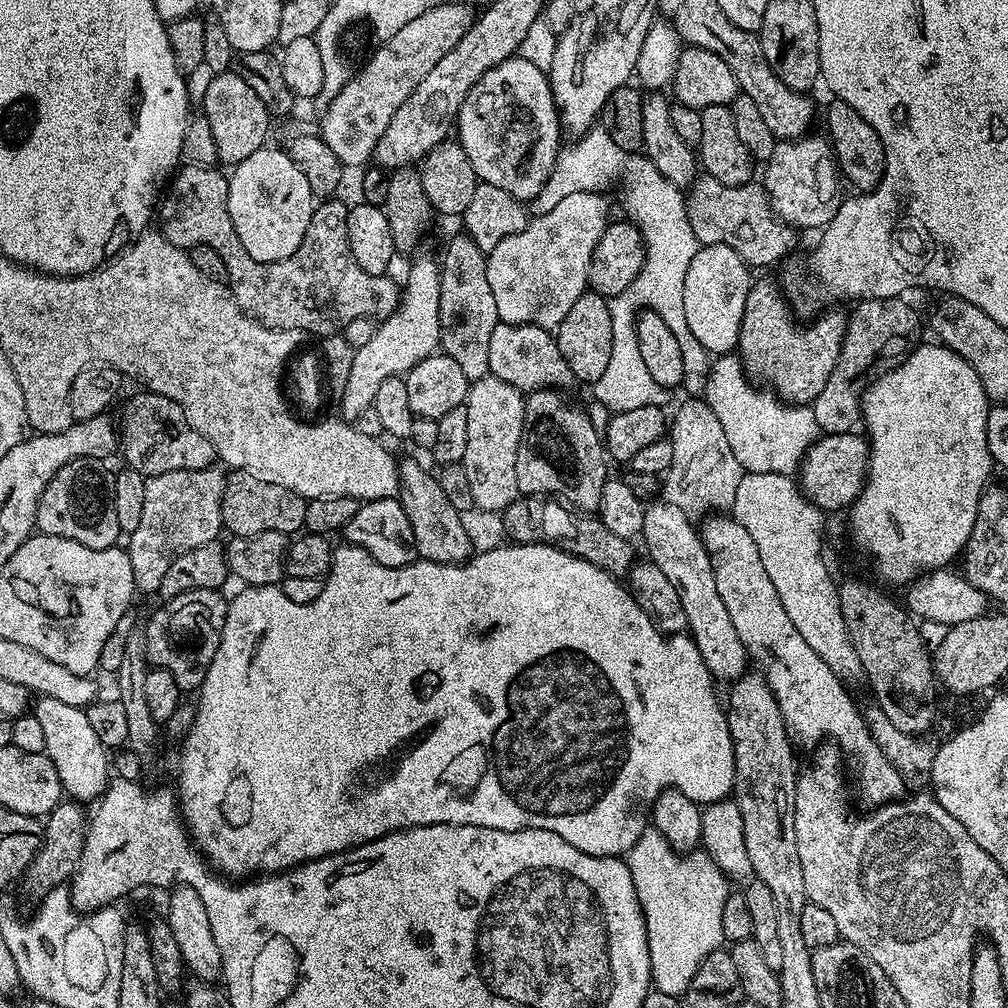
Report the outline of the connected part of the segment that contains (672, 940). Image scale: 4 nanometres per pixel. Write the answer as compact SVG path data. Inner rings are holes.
M645 830L626 854L638 902L644 911L655 991L677 998L687 993L698 966L725 943L722 909L730 880L704 850L681 854L655 830Z

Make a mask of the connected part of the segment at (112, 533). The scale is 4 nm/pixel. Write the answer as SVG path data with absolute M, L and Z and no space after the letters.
M82 458L62 466L54 478L42 490L42 498L36 511L36 528L39 535L54 538L70 538L70 542L82 542L90 550L111 548L121 539L118 514L114 511L113 473L102 460Z

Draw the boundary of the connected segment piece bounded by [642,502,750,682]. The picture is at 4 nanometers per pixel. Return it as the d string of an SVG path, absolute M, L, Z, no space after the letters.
M652 502L644 509L644 530L642 541L648 547L647 559L670 578L674 590L678 590L678 598L682 598L682 610L686 610L688 619L687 631L692 632L691 639L694 641L695 651L699 652L703 667L707 668L709 677L717 681L725 680L731 682L744 675L750 668L750 657L746 646L742 646L742 638L738 638L738 630L734 630L734 622L726 611L726 605L718 594L718 585L714 583L714 570L710 566L710 558L706 554L704 543L700 540L700 533L697 525L674 504L665 502Z

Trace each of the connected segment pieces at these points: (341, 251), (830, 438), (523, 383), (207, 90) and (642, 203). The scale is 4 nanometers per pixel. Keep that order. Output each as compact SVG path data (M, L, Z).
M184 164L170 182L169 202L164 208L166 214L160 231L167 240L179 248L190 250L194 245L208 245L222 258L226 264L227 286L232 297L248 316L267 328L298 330L309 337L323 338L343 333L344 328L354 318L383 318L388 316L400 304L401 285L391 280L391 275L375 276L366 274L358 262L354 262L354 254L348 245L348 236L344 232L344 223L348 221L349 207L335 198L324 198L312 209L310 226L306 230L306 238L302 238L302 246L290 254L290 258L278 262L254 262L250 254L246 254L246 246L238 239L238 230L234 230L234 222L230 222L228 209L228 176L219 169Z
M859 431L824 434L808 448L798 469L798 483L806 499L827 514L851 509L868 477L868 441Z
M499 323L494 326L494 334L490 334L488 371L525 394L540 388L568 390L574 384L572 371L566 366L566 358L562 358L562 350L558 350L555 335L533 324Z
M234 70L217 72L211 79L204 88L202 114L206 122L210 122L214 142L218 145L219 163L235 166L265 147L270 113L262 98L258 98L258 94L254 94L254 90L250 90L250 86L246 86L246 82L242 82Z
M593 126L579 137L577 144L572 144L563 149L562 152L562 170L552 173L544 188L538 190L538 194L527 201L526 207L532 216L541 216L546 214L546 210L554 210L562 198L575 192L600 192L604 187L619 174L624 168L624 208L627 219L635 224L636 228L642 234L644 239L644 249L646 258L642 262L642 270L622 294L611 297L610 300L610 326L614 326L614 346L610 346L610 362L606 365L606 370L598 382L591 385L590 392L596 395L596 400L600 404L605 404L609 413L625 412L626 410L638 410L638 406L664 406L667 405L669 389L658 386L654 378L650 378L650 373L646 371L646 365L642 362L642 354L638 354L638 338L636 337L636 321L638 314L645 310L657 312L670 326L670 331L674 333L674 338L678 338L678 347L682 350L684 359L684 382L683 387L688 388L687 395L692 398L703 397L706 390L706 378L710 367L710 353L704 348L703 344L698 342L698 338L691 333L689 323L686 322L685 307L682 300L682 290L685 285L686 270L690 268L690 262L694 259L694 254L698 249L694 230L690 230L690 218L686 218L686 206L684 205L686 196L676 184L662 174L658 174L658 166L650 162L648 157L643 154L628 154L614 146L610 134L602 126Z

